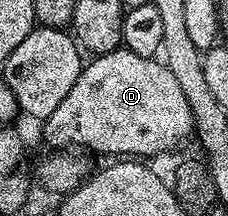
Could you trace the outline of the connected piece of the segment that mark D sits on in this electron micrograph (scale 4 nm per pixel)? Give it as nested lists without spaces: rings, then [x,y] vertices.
[[[124,46],[114,52],[94,55],[93,60],[82,67],[75,86],[67,93],[67,98],[59,102],[55,114],[44,117],[45,144],[49,150],[84,150],[102,152],[109,158],[149,158],[173,152],[188,136],[195,132],[193,111],[179,86],[173,71],[160,59],[148,56],[139,58]]]

